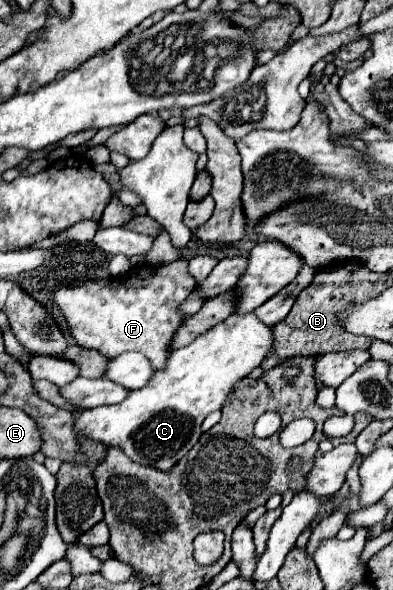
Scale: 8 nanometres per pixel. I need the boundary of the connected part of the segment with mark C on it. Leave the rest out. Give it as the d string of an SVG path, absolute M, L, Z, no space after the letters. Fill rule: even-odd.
M254 312L232 314L228 320L216 324L204 336L198 336L192 344L174 350L168 358L166 370L158 370L144 388L132 390L124 402L116 406L98 406L80 412L74 420L74 430L84 432L88 438L98 440L104 446L120 446L126 452L126 456L134 462L154 466L160 470L170 470L198 442L204 418L214 410L222 410L222 406L234 390L234 384L246 378L256 366L260 366L270 352L272 328L260 322Z

